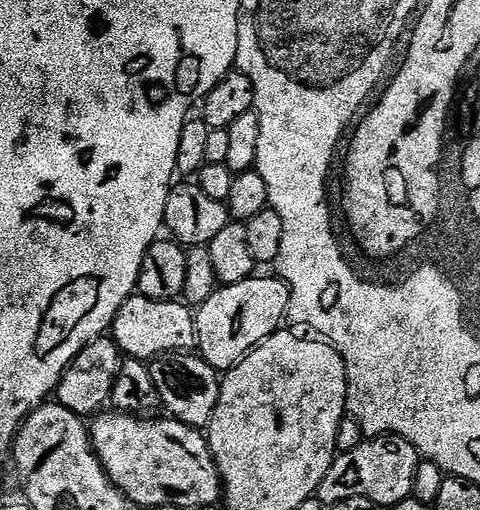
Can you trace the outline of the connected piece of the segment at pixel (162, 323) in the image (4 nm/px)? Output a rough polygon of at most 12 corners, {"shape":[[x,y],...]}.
{"shape":[[133,295],[110,330],[148,363],[191,350],[196,318],[180,299]]}

